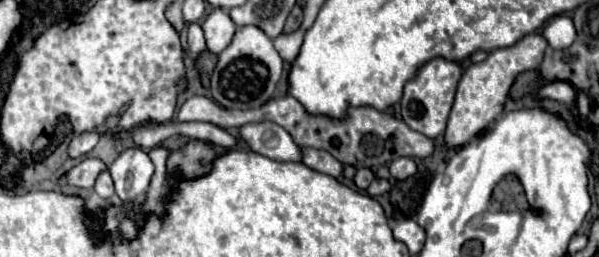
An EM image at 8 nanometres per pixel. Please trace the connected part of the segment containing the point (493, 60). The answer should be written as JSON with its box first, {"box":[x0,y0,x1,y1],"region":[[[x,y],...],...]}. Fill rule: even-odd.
{"box":[445,33,547,147],"region":[[[529,33],[517,45],[505,47],[505,49],[495,49],[487,55],[485,61],[475,63],[469,69],[465,69],[463,77],[459,81],[459,87],[457,87],[457,95],[455,95],[455,103],[453,103],[449,121],[447,121],[447,131],[445,131],[447,145],[449,147],[463,145],[473,135],[483,131],[489,123],[493,123],[503,111],[509,87],[513,85],[515,77],[523,71],[537,69],[543,59],[545,49],[547,49],[545,37],[539,33]]]}

